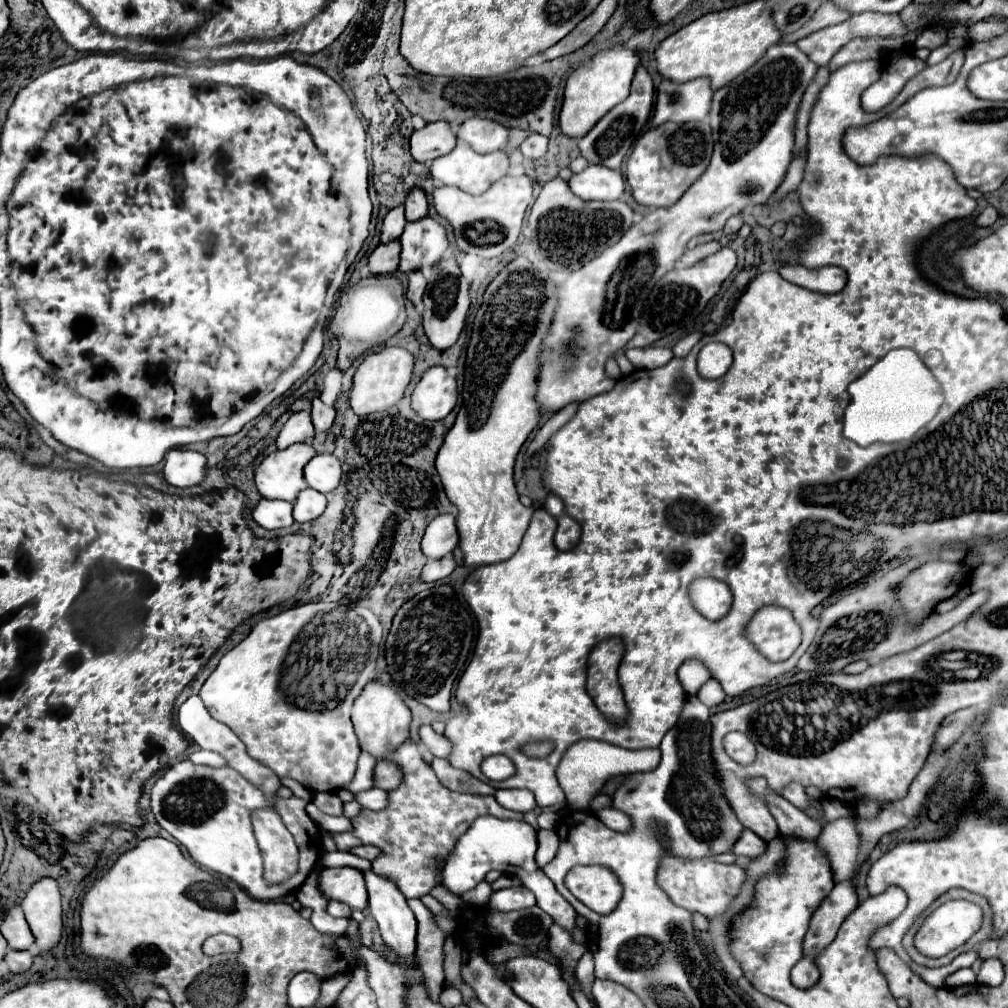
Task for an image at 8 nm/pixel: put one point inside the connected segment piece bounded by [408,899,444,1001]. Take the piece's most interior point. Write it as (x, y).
(430, 939)

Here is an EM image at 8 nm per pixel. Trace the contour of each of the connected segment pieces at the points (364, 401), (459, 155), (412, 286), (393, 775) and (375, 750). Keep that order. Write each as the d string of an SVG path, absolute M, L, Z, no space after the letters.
M384 347L378 353L370 353L354 375L354 385L350 391L350 407L356 415L368 415L376 411L390 409L402 395L406 385L410 383L414 367L414 357L402 347Z
M458 143L452 153L434 159L432 163L432 177L438 185L456 185L460 189L464 189L466 193L474 193L480 195L484 193L492 183L496 183L500 177L504 177L508 173L508 153L506 151L492 151L492 153L476 153L474 149L468 149L468 145Z
M420 269L410 271L410 273L408 273L408 293L406 293L406 295L408 295L408 299L410 299L414 305L420 303L422 295L424 295L424 289L426 289L426 279L424 279L422 271L420 271Z
M378 761L376 769L374 769L374 779L376 779L376 787L384 789L384 791L394 791L400 783L402 783L402 769L392 763L392 761Z
M370 681L352 707L352 723L354 723L356 735L360 739L360 749L366 751L368 755L372 755L374 759L386 759L404 741L410 739L412 713L406 707L406 703L402 701L402 697L392 687L382 685L378 681Z

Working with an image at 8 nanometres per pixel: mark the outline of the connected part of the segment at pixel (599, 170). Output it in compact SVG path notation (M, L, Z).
M588 165L582 173L572 175L568 183L572 193L584 201L614 201L620 199L626 191L622 173L604 165Z

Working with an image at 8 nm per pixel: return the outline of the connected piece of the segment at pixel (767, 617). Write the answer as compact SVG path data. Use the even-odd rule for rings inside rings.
M762 607L756 611L744 635L770 661L788 659L800 645L800 626L784 607Z

